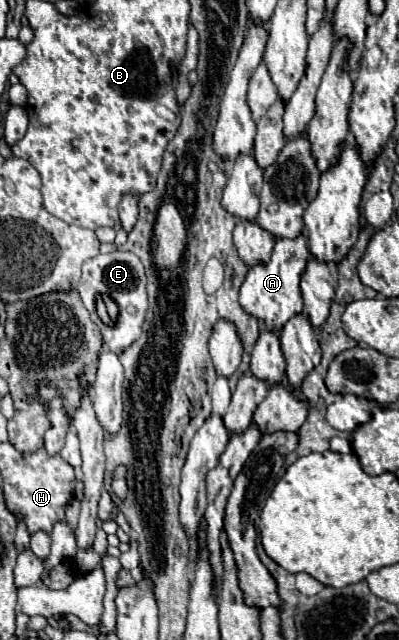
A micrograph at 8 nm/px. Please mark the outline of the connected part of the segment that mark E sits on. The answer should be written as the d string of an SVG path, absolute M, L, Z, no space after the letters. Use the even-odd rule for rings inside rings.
M113 251L107 255L97 255L89 261L83 263L83 273L77 285L77 291L83 299L85 309L91 313L91 321L99 327L101 335L103 335L103 347L111 349L113 353L121 355L123 349L127 349L135 339L141 337L141 327L145 321L145 311L147 311L147 277L143 271L143 263L139 261L139 257L131 251ZM107 293L119 307L119 317L117 323L107 327L105 323L101 323L99 315L95 313L95 297Z

